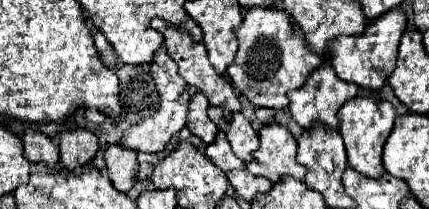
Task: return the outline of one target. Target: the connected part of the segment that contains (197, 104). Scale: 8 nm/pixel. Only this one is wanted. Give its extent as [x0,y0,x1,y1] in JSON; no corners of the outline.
[186,93,218,145]

